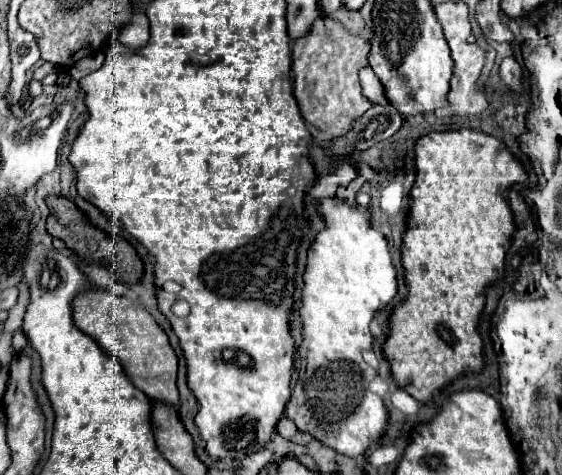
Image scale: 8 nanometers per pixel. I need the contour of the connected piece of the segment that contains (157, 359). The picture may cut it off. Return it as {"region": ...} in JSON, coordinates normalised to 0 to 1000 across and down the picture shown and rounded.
{"region":[[[167,608],[160,621],[153,617],[132,634],[132,680],[142,697],[178,722],[185,739],[214,760],[238,815],[246,815],[267,840],[295,848],[299,857],[320,857],[313,819],[313,743],[302,731],[295,701],[256,646],[238,646],[238,638],[224,625],[206,625],[192,613]]]}

